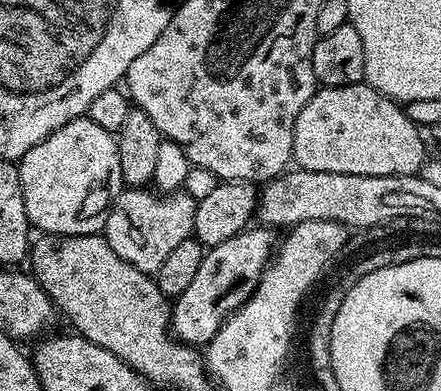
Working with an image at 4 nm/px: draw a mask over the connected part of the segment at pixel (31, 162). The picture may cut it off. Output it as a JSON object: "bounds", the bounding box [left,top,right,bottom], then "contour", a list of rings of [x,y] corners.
{"bounds":[18,116,125,236],"contour":[[[87,116],[72,118],[65,126],[58,128],[58,132],[34,144],[30,152],[18,159],[18,165],[26,216],[35,229],[37,226],[40,232],[48,236],[95,234],[103,231],[105,217],[125,185],[119,164],[117,139],[110,132],[106,132],[106,128],[98,128],[98,124],[94,124],[94,120]]]}

